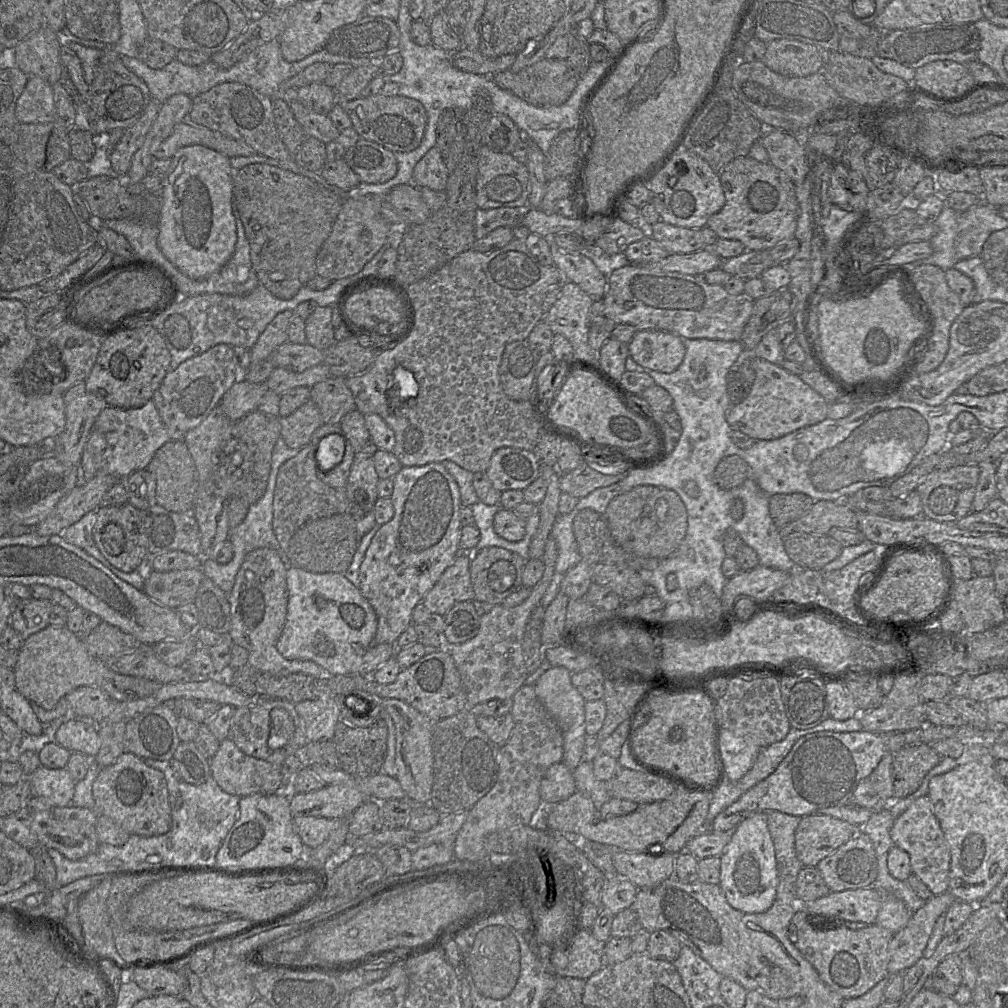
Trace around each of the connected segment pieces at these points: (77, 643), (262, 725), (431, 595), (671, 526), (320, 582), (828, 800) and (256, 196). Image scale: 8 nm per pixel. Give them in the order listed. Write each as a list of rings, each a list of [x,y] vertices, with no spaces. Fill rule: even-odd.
[[[48,625],[27,637],[18,650],[18,659],[12,669],[15,674],[15,688],[27,700],[40,707],[51,710],[61,698],[80,686],[93,686],[103,690],[114,702],[127,702],[148,697],[158,691],[163,684],[134,676],[122,675],[112,671],[103,660],[93,656],[83,643],[83,638],[64,626]]]
[[[255,698],[256,700],[251,706],[236,708],[231,721],[228,738],[246,755],[261,759],[271,763],[275,768],[281,769],[285,759],[292,754],[300,754],[300,749],[307,744],[305,725],[302,718],[295,709],[295,704],[287,700],[278,698]],[[273,709],[285,709],[290,715],[294,733],[288,743],[279,749],[271,749],[268,746],[268,738],[270,735],[271,718],[270,713]]]
[[[460,552],[426,593],[422,602],[432,614],[444,616],[457,603],[474,601],[470,561],[471,554]]]
[[[651,485],[637,486],[614,497],[604,518],[615,543],[626,552],[644,558],[669,557],[678,549],[687,530],[687,510],[679,495]]]
[[[290,567],[286,575],[288,605],[286,621],[277,642],[278,652],[288,660],[308,660],[320,665],[331,676],[358,674],[362,657],[373,645],[377,617],[360,590],[340,573],[311,573]]]
[[[925,723],[917,729],[908,731],[819,731],[808,734],[793,745],[772,774],[720,812],[713,820],[711,831],[734,831],[740,822],[757,812],[776,810],[804,817],[817,813],[823,808],[845,805],[849,803],[860,780],[869,777],[887,753],[895,753],[911,744],[932,744],[947,738],[957,739],[966,745],[974,741],[996,741],[996,734],[1001,729],[1003,728],[989,727],[989,730],[978,730],[969,724],[937,726]]]
[[[266,164],[235,171],[234,199],[250,245],[259,284],[281,300],[292,299],[316,276],[316,258],[345,197],[302,175]]]

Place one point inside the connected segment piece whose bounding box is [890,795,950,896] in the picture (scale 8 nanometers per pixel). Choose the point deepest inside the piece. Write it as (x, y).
(917, 831)

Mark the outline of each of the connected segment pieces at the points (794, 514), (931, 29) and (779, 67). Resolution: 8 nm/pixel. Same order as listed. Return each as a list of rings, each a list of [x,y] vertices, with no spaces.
[[[803,493],[775,494],[769,497],[769,513],[775,526],[780,529],[807,513],[814,500]]]
[[[936,23],[883,33],[877,46],[877,56],[917,69],[936,60],[952,60],[968,65],[977,61],[979,49],[980,36],[974,24]]]
[[[779,39],[767,44],[764,64],[787,77],[805,77],[821,71],[823,52],[818,47],[798,40]]]

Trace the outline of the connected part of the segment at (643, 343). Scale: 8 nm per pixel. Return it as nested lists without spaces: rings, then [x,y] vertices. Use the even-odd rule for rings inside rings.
[[[638,330],[628,343],[628,351],[640,366],[669,374],[681,365],[686,349],[678,335],[661,330]]]

